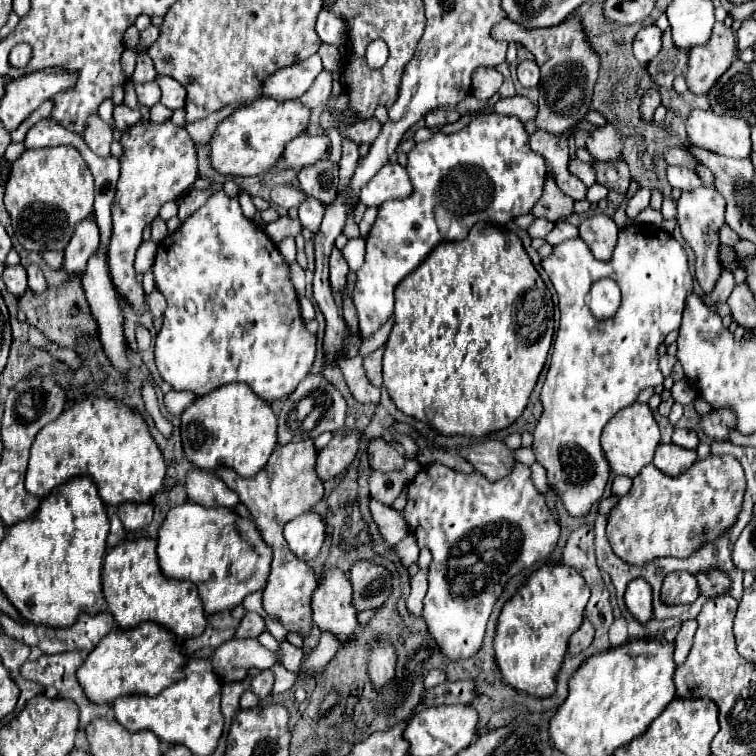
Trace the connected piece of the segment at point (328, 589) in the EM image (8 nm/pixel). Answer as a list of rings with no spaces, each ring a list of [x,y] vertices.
[[[329,570],[319,582],[311,600],[313,624],[321,632],[333,634],[341,644],[353,640],[359,622],[353,608],[349,578],[341,570]]]

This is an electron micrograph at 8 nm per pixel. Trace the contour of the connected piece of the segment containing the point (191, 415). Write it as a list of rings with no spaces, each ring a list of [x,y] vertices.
[[[229,384],[197,398],[181,414],[183,450],[193,466],[201,470],[233,468],[239,476],[255,476],[277,446],[277,416],[265,400],[257,400],[245,384]]]

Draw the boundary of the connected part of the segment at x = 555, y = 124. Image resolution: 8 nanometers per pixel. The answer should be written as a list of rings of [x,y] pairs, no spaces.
[[[569,16],[567,22],[553,28],[533,28],[533,30],[527,30],[511,20],[503,20],[501,24],[497,24],[497,28],[493,28],[493,36],[501,36],[501,40],[505,42],[523,44],[527,50],[535,54],[535,62],[541,68],[539,116],[535,122],[525,124],[525,128],[529,132],[541,128],[555,136],[571,134],[571,130],[585,118],[591,106],[593,84],[597,80],[599,70],[599,58],[585,42],[577,16]]]

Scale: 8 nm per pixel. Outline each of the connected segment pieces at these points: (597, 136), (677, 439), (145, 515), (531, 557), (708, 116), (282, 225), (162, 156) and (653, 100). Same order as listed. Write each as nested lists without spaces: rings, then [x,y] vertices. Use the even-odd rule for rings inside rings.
[[[611,124],[605,128],[595,128],[595,132],[587,138],[587,150],[599,162],[613,162],[621,154],[619,134]]]
[[[675,428],[673,432],[673,444],[687,448],[687,450],[697,450],[699,446],[699,436],[695,428]]]
[[[125,502],[119,506],[119,520],[123,522],[125,530],[141,530],[149,526],[153,518],[153,506],[149,502]]]
[[[519,462],[511,466],[509,476],[497,482],[485,480],[479,472],[467,476],[447,466],[431,464],[411,480],[403,516],[407,520],[409,534],[417,538],[421,548],[425,546],[433,554],[429,566],[429,590],[423,600],[423,618],[443,652],[453,658],[469,658],[481,648],[487,618],[507,580],[523,568],[547,558],[559,538],[559,524],[551,516],[543,494],[533,486],[529,468]]]
[[[695,110],[687,118],[687,134],[693,146],[709,152],[747,158],[751,156],[751,126],[745,118],[717,116],[709,110]]]
[[[283,216],[283,218],[279,218],[279,220],[265,226],[265,234],[269,236],[269,240],[273,244],[279,244],[287,236],[297,236],[299,232],[301,232],[301,222],[291,220],[289,216]]]
[[[165,120],[161,124],[143,122],[129,126],[121,136],[121,148],[123,154],[119,158],[121,164],[121,176],[117,182],[115,200],[111,204],[111,216],[113,216],[113,236],[109,244],[109,272],[113,278],[113,284],[117,292],[131,302],[135,312],[143,310],[143,288],[135,280],[133,270],[133,258],[135,250],[141,244],[141,232],[147,224],[151,224],[161,206],[177,200],[181,194],[185,194],[195,178],[197,178],[197,150],[193,142],[189,140],[185,128],[175,126],[171,120]]]
[[[651,88],[651,90],[647,90],[647,92],[643,94],[641,112],[643,112],[643,118],[645,118],[647,122],[653,120],[653,112],[655,112],[655,108],[657,108],[659,104],[661,104],[661,94],[659,94],[657,88]]]

